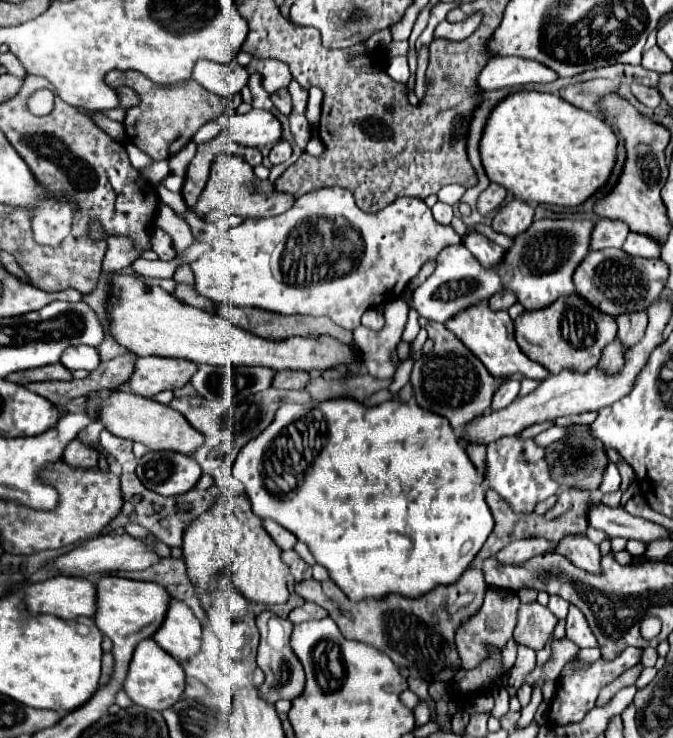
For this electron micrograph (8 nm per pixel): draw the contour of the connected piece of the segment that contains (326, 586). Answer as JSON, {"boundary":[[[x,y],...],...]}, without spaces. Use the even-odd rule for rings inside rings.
{"boundary":[[[468,569],[458,579],[458,585],[434,589],[434,593],[426,593],[426,597],[420,597],[418,601],[402,601],[402,597],[394,597],[394,601],[350,601],[330,579],[322,583],[314,579],[296,583],[296,593],[304,601],[312,601],[326,609],[346,639],[374,645],[398,667],[406,667],[414,675],[420,673],[436,677],[448,667],[460,667],[454,635],[466,619],[480,611],[486,583],[482,581],[482,573],[478,573],[478,569]]]}

